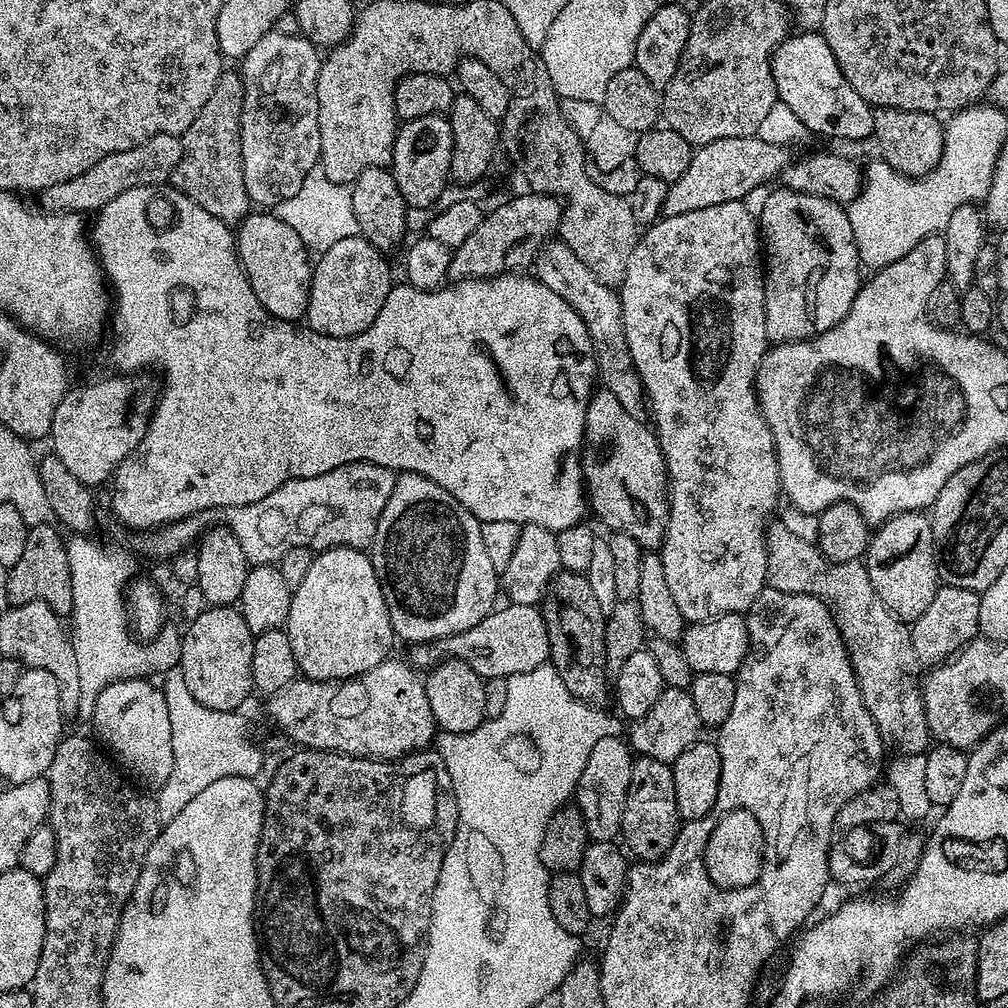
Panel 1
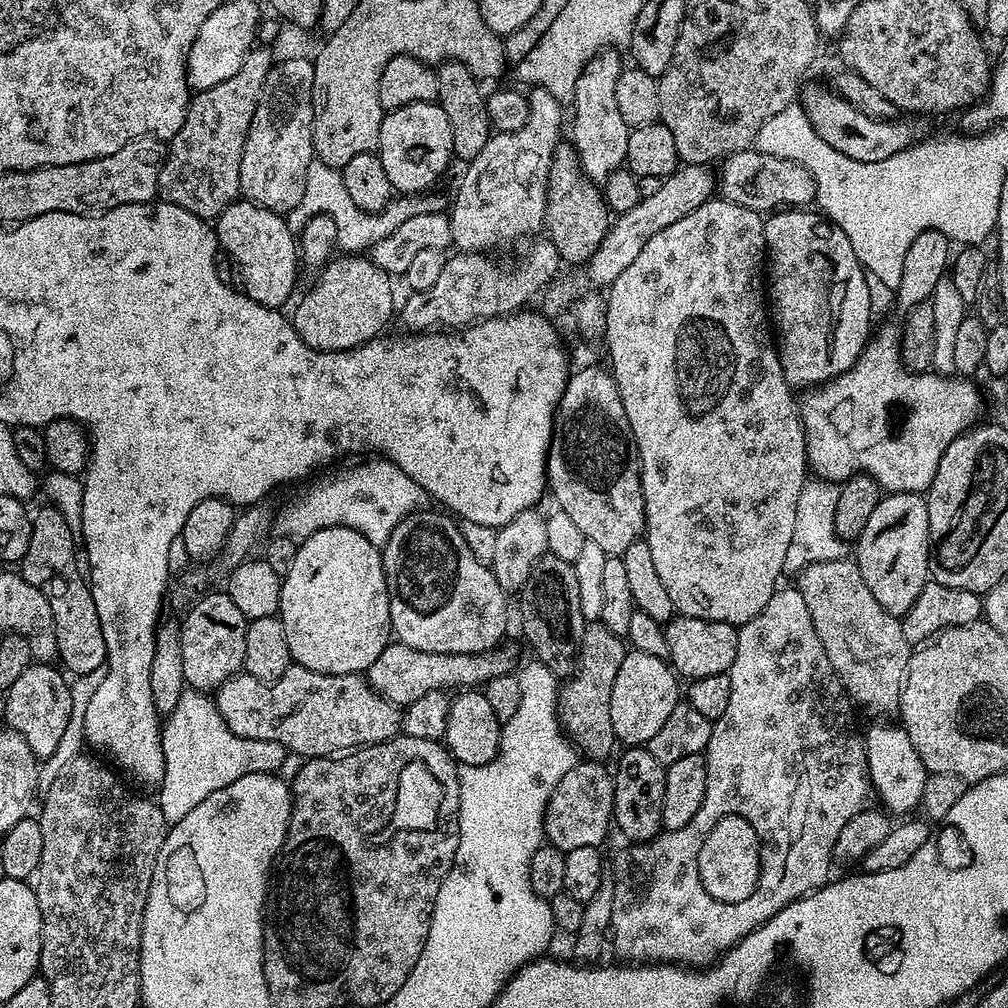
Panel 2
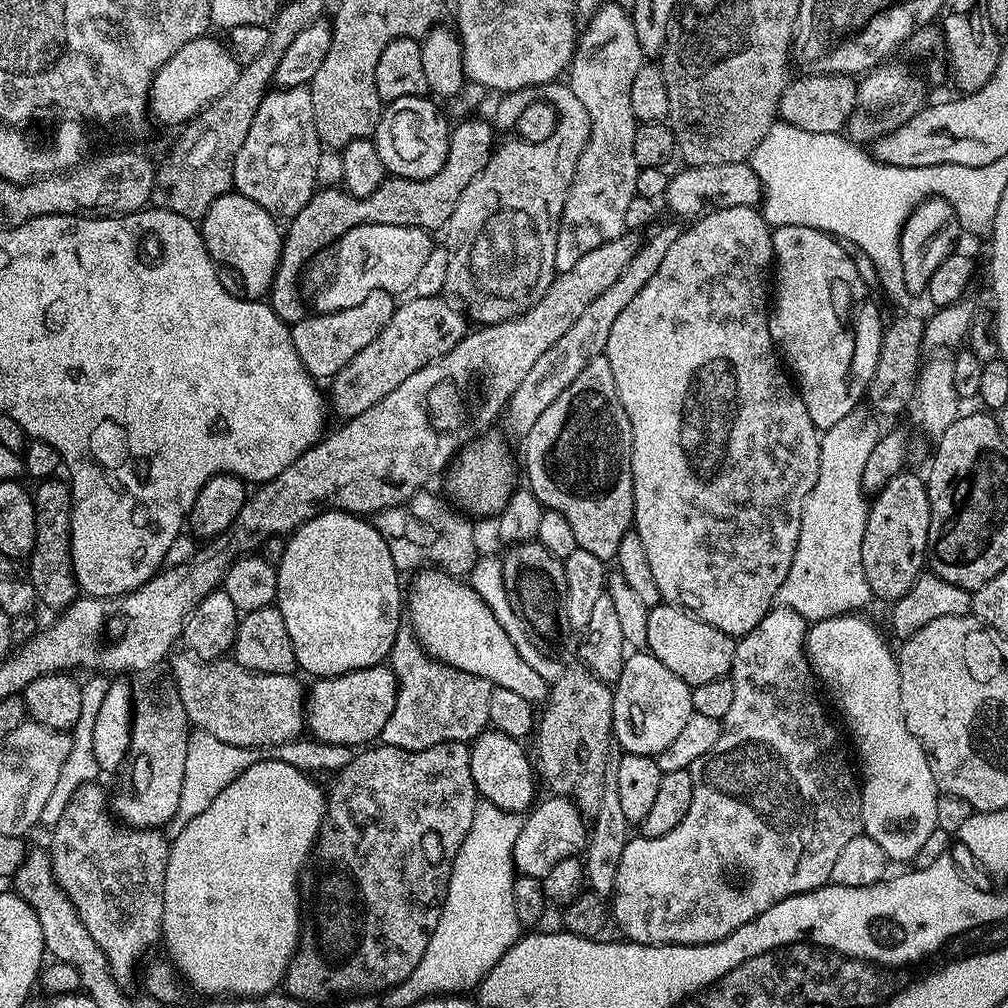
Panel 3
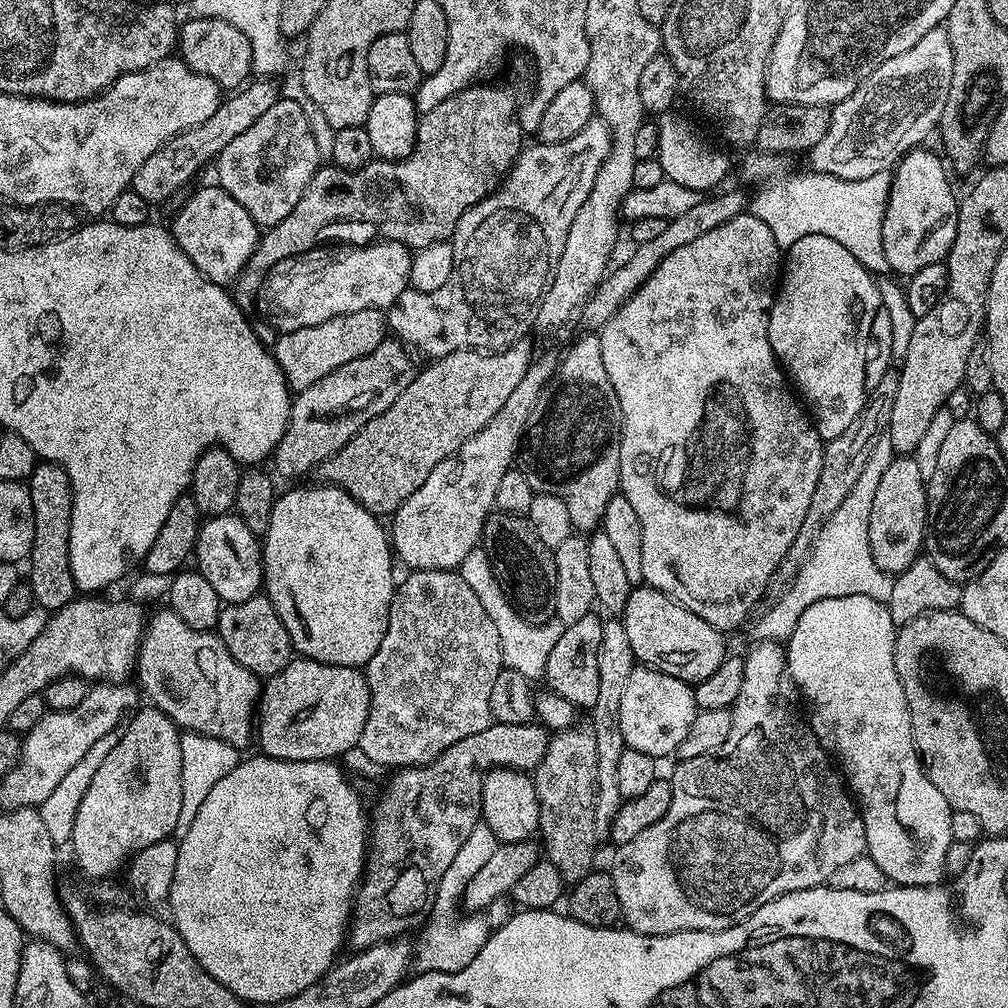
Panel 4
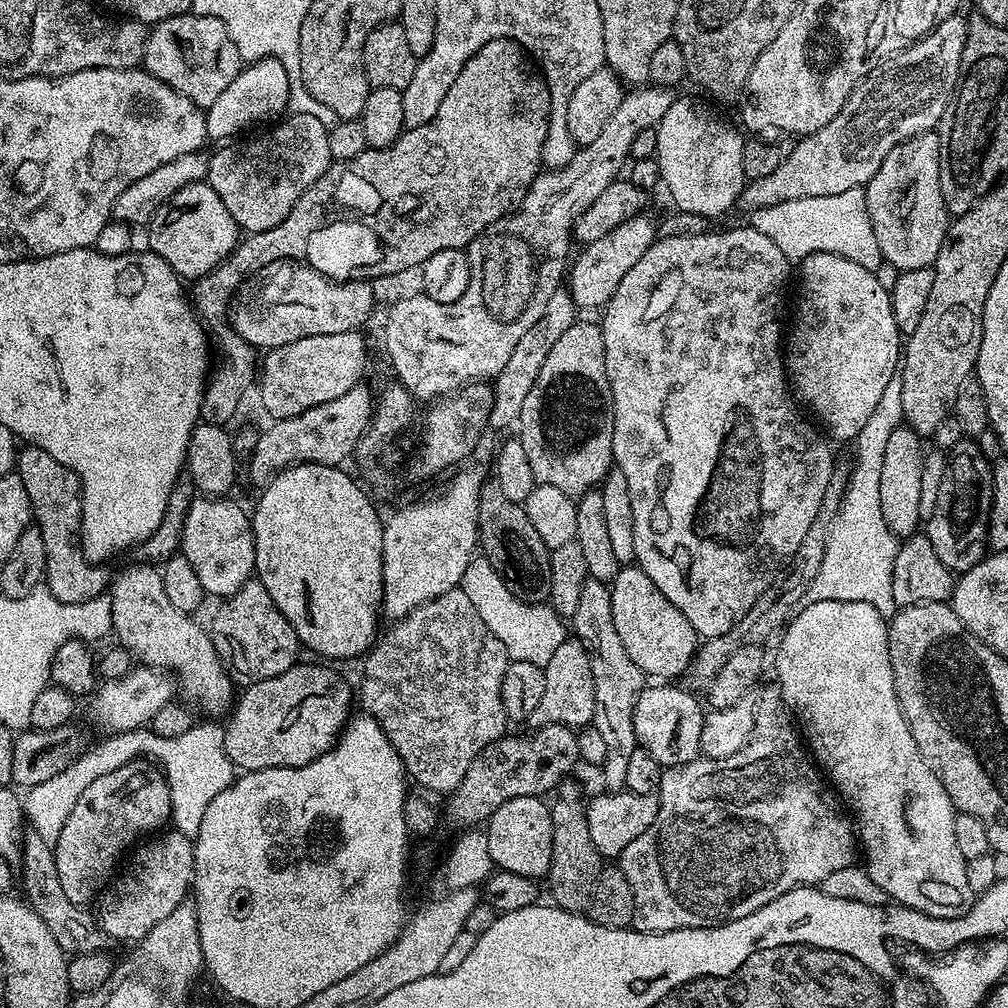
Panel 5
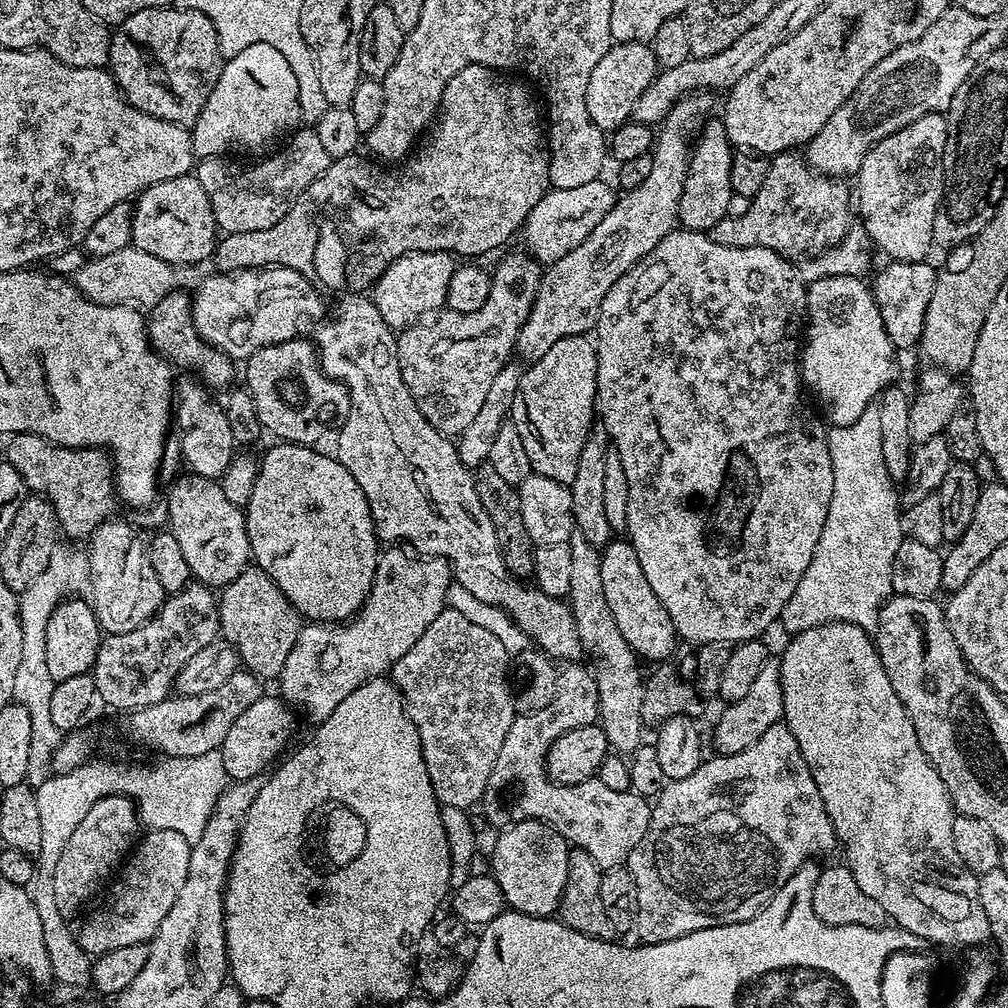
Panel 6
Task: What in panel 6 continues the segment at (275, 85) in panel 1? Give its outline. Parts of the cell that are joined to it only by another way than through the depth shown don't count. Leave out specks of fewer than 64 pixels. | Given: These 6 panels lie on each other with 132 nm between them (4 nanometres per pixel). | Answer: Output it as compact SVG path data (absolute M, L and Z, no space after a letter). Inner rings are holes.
M300 126L287 137L281 152L265 155L257 164L239 164L239 159L211 156L195 165L196 181L206 190L214 210L216 227L221 233L266 230L294 206L294 202L332 164L315 127Z

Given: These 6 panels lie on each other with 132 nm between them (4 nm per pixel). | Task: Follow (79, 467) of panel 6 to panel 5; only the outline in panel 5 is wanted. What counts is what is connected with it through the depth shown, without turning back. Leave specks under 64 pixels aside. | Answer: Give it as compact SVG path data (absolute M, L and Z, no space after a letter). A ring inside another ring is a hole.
M24 446L16 457L15 471L26 486L26 494L32 503L32 519L40 529L42 542L46 545L46 570L43 583L58 598L58 602L86 602L105 595L109 577L104 577L104 568L84 557L84 549L78 543L81 535L80 515L84 502L80 495L80 479L58 458L50 458L46 450Z

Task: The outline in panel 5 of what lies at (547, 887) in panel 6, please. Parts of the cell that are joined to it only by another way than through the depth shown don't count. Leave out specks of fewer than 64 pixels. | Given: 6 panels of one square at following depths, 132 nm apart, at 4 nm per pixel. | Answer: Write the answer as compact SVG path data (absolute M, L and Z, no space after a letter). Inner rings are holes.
M539 796L510 798L494 810L486 822L486 835L490 846L490 858L499 871L525 876L539 881L547 877L554 846L552 809Z

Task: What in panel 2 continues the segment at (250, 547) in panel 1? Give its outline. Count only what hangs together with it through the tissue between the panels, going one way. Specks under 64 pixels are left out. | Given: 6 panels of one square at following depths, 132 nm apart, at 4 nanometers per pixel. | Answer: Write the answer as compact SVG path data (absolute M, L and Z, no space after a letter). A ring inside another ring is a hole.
M372 458L369 464L348 468L325 484L316 484L300 501L292 500L274 516L279 535L303 538L327 528L358 530L374 547L383 549L390 534L411 512L421 507L422 493L410 474L402 474L386 458Z

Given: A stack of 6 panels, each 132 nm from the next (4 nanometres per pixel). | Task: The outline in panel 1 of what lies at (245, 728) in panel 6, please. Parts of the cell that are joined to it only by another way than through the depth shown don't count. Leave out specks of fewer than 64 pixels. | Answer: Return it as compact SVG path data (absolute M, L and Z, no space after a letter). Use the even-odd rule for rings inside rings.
M505 603L497 607L478 626L459 632L453 636L444 636L441 640L416 642L406 655L407 663L416 670L427 670L439 664L445 658L461 660L474 670L474 674L490 678L507 678L514 674L526 674L538 666L549 663L550 640L546 634L546 622L539 607L535 604Z

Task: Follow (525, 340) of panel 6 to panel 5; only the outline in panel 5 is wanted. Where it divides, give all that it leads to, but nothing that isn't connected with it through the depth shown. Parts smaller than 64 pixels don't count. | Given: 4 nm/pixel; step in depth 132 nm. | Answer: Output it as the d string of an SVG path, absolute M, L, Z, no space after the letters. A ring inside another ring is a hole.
M641 214L614 226L610 234L602 234L602 238L598 238L593 244L583 245L579 249L580 257L571 261L570 271L566 276L566 291L572 295L577 309L603 309L614 294L618 282L632 275L634 262L638 262L638 258L642 258L642 254L646 254L646 250L650 250L657 239L657 221L651 220L648 214Z

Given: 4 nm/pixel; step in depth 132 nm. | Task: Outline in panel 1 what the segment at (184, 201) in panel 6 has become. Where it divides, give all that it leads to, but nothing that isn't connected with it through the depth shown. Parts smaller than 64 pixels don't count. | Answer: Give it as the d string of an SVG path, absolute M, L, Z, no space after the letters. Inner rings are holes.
M268 210L249 211L248 217L235 229L236 252L250 286L271 316L279 320L300 322L310 302L310 282L313 261L308 261L310 249L303 244L293 227L286 226Z

